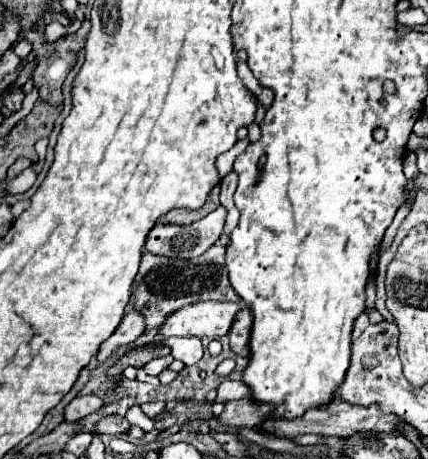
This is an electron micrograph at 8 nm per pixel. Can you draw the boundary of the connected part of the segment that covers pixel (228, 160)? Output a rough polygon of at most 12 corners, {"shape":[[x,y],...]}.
{"shape":[[239,140],[215,162],[221,178],[233,170],[235,158],[247,148],[249,140]]}

